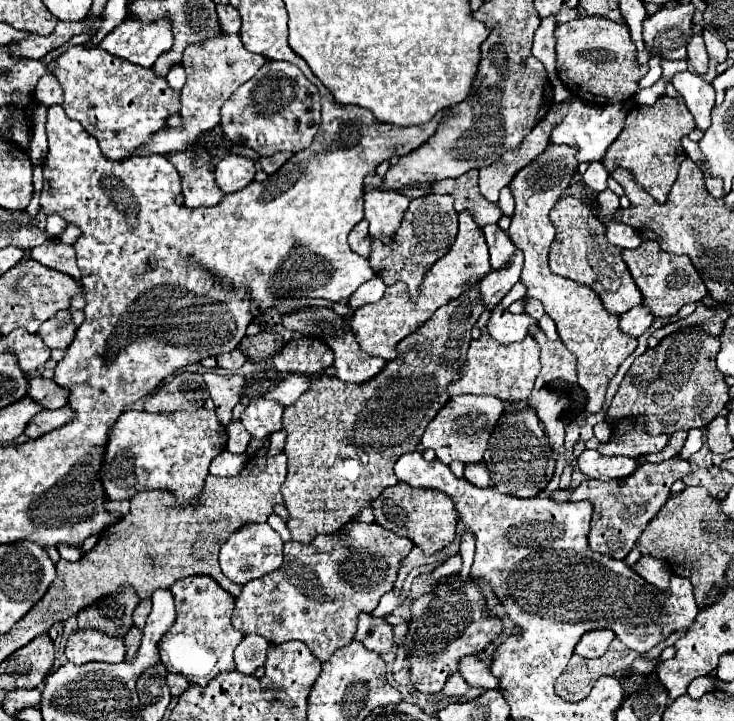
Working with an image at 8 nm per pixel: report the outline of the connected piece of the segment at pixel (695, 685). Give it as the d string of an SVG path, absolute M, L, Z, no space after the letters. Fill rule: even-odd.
M700 676L700 678L694 678L694 682L690 682L688 686L688 696L690 698L700 698L704 696L706 692L712 692L716 688L716 676Z

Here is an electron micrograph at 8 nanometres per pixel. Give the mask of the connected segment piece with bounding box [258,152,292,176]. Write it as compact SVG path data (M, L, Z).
M278 152L278 154L272 154L272 156L260 156L258 162L262 166L262 170L269 176L274 174L292 154L290 152Z

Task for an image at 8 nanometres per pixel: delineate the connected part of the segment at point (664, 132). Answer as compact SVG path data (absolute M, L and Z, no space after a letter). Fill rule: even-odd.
M670 96L660 98L654 106L634 106L626 116L624 130L606 152L606 158L602 160L602 164L606 166L608 172L614 168L628 168L658 204L666 204L670 188L678 174L678 166L686 158L686 152L680 146L680 140L694 126L696 126L694 116L686 108L686 104L676 102Z

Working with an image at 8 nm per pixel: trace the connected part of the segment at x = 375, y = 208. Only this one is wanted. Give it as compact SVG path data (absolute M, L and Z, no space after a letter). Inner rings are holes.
M368 190L364 194L364 218L370 224L370 236L390 244L400 228L410 198L392 190Z

